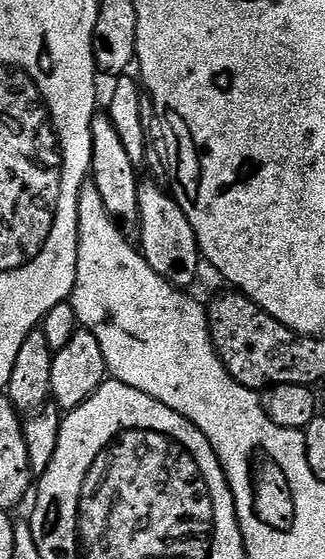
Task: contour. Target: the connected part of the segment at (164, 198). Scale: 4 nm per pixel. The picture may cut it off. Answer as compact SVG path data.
M143 180L139 184L140 219L137 236L142 237L140 252L148 267L156 271L156 275L163 277L169 285L186 291L198 277L198 261L200 265L198 240L192 231L192 223L188 223L188 215L184 215L177 201L163 186L162 189L154 181Z

